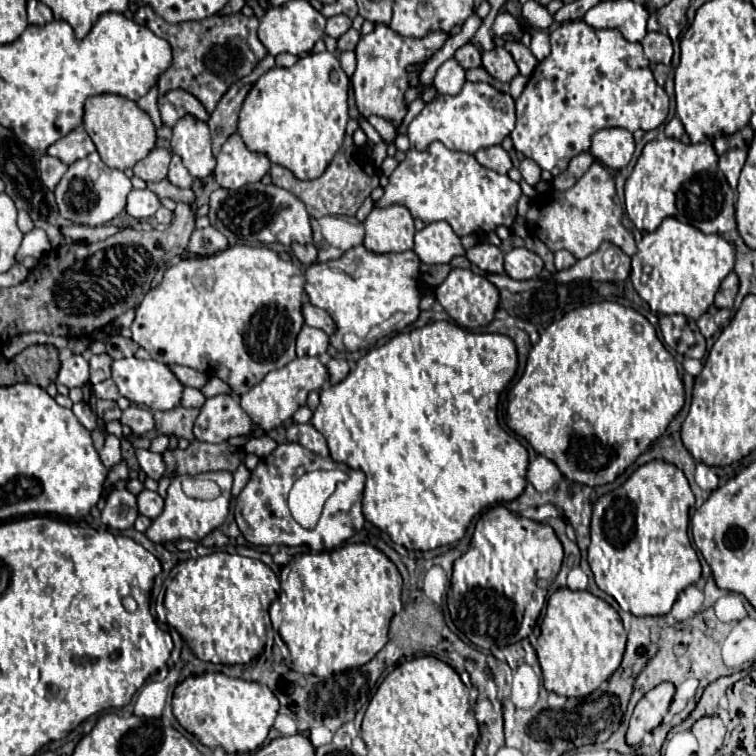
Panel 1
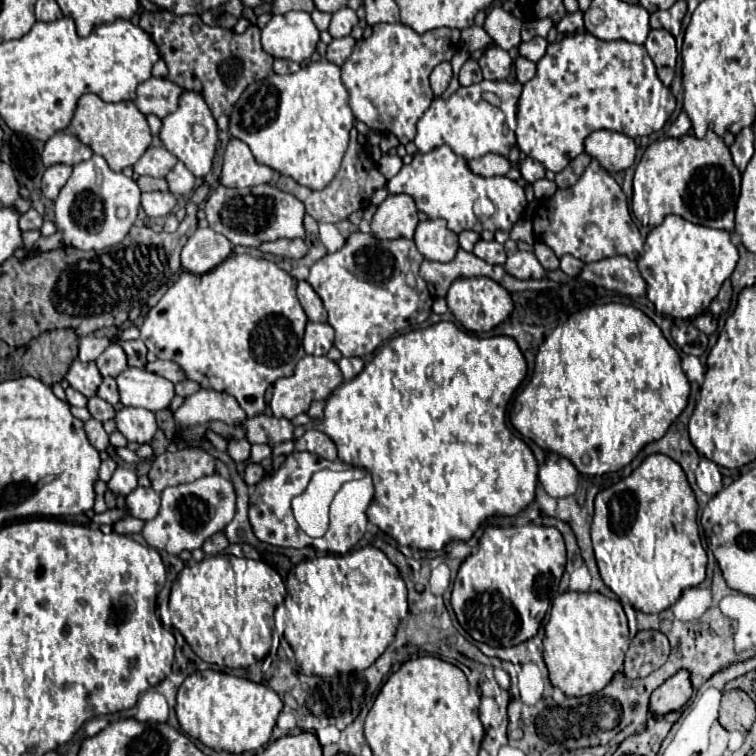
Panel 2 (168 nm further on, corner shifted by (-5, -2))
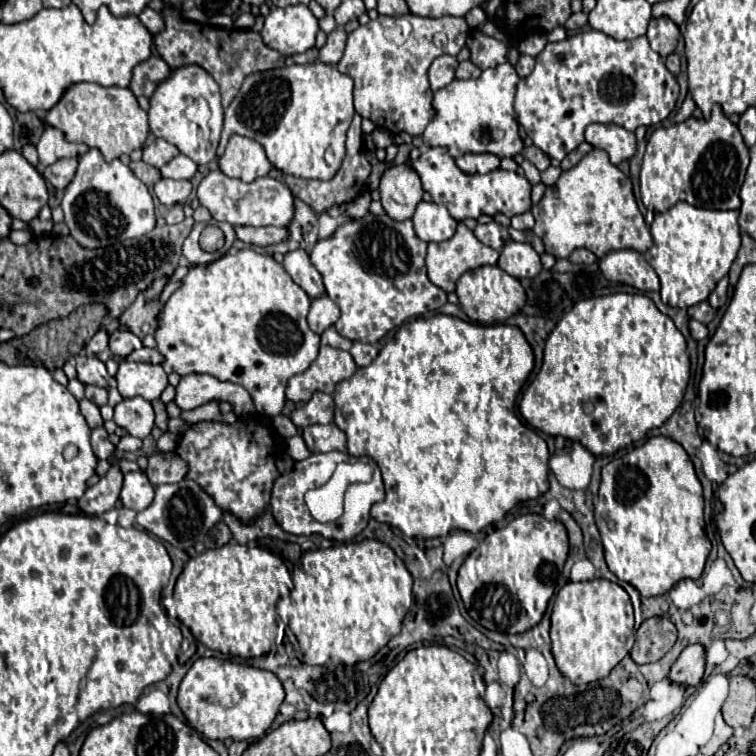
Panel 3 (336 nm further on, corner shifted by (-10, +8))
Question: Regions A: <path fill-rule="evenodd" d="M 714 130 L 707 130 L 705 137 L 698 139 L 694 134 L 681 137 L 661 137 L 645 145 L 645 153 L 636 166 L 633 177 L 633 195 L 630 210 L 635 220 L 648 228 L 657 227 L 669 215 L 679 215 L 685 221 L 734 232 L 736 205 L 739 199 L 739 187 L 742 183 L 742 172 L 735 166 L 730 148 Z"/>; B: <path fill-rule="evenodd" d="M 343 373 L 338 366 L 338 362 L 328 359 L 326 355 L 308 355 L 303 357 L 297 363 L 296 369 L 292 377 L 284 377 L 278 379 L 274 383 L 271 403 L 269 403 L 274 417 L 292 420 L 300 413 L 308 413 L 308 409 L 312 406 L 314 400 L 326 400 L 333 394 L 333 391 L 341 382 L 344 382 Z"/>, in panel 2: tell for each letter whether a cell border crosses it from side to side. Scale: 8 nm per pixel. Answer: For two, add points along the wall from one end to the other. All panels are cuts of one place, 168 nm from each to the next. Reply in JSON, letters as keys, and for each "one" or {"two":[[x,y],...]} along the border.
{"A":"one","B":"one"}

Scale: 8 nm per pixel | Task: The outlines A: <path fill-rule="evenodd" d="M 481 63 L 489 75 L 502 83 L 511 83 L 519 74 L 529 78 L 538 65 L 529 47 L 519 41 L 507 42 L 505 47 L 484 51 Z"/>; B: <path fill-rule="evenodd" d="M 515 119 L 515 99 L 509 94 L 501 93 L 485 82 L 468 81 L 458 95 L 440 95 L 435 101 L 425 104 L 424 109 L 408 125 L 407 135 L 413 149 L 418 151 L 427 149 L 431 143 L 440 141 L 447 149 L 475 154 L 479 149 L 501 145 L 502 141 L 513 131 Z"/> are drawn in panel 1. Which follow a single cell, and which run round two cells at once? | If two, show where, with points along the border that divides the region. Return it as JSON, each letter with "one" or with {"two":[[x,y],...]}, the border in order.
{"A":{"two":[[505,47],[517,64],[519,73]]},"B":"one"}

